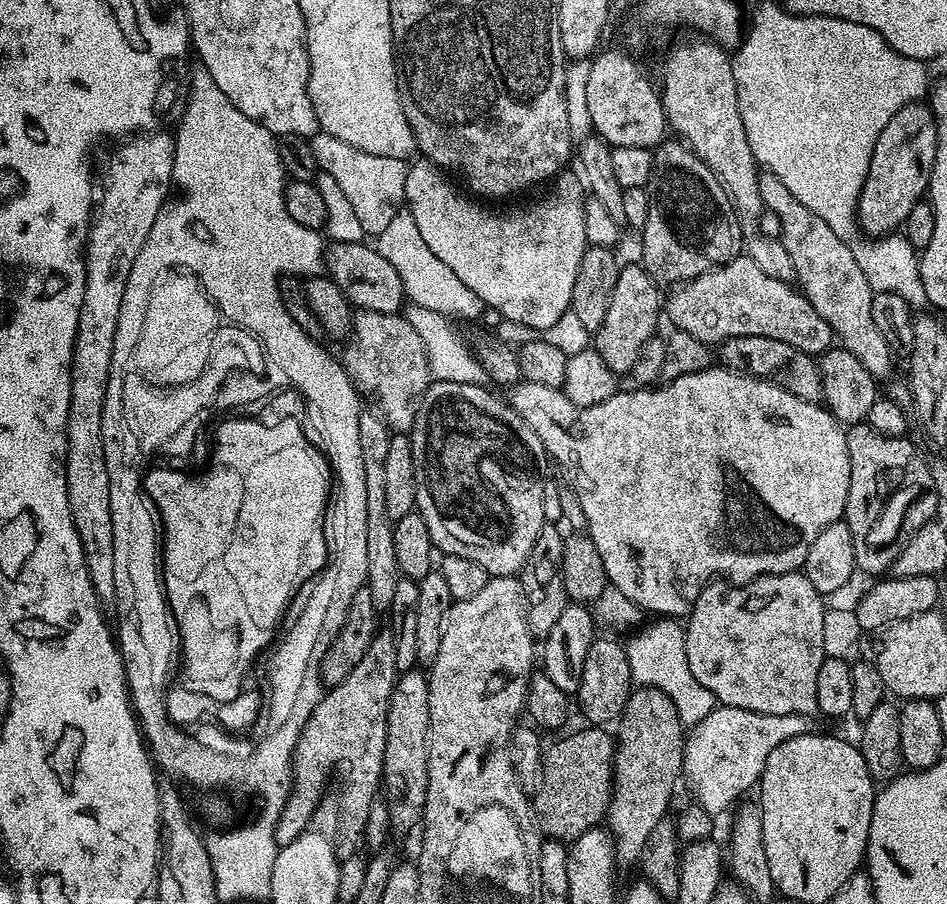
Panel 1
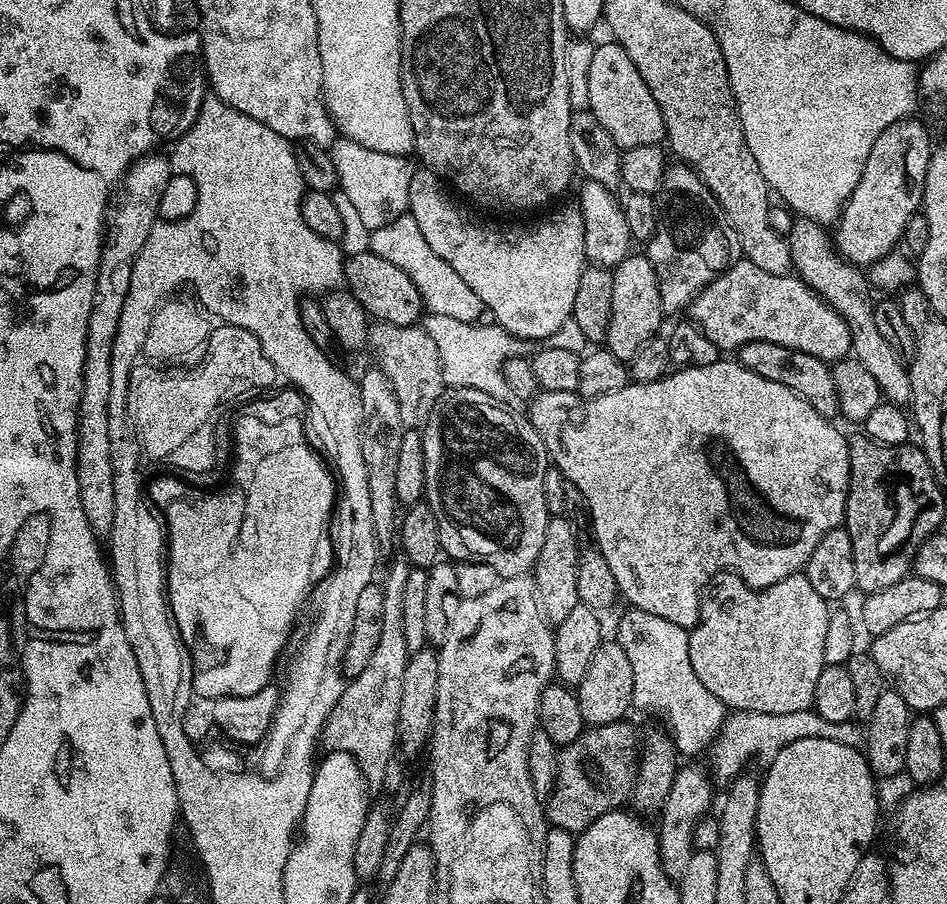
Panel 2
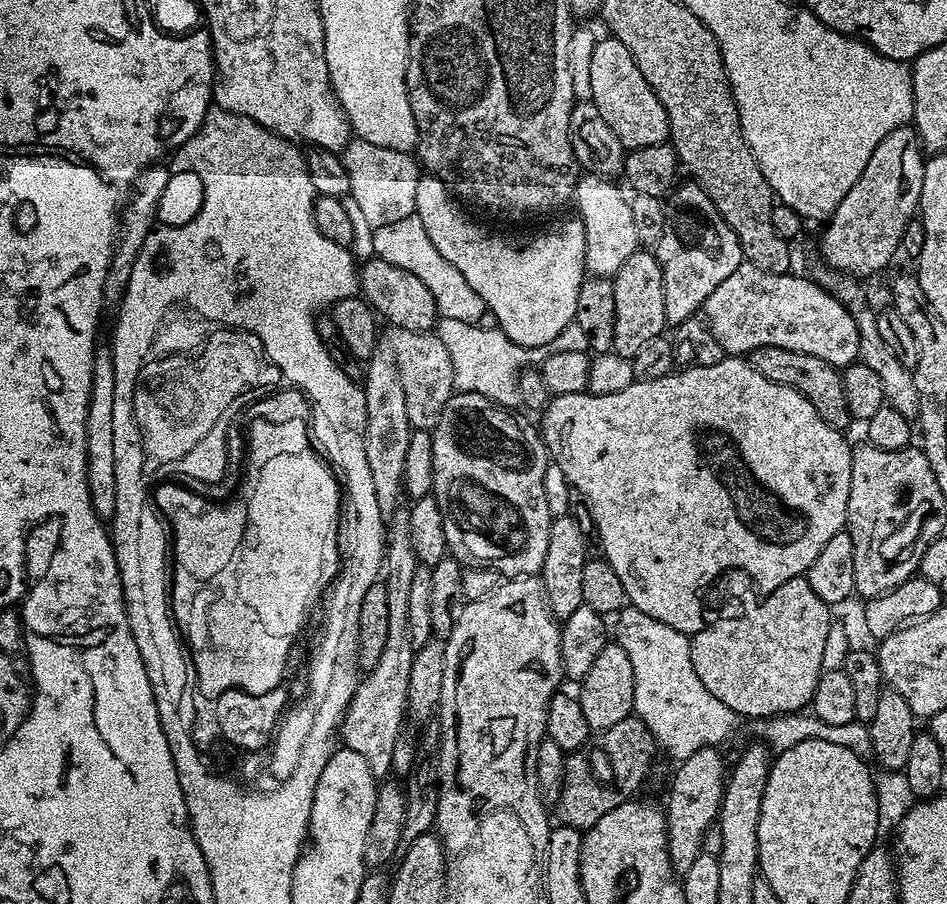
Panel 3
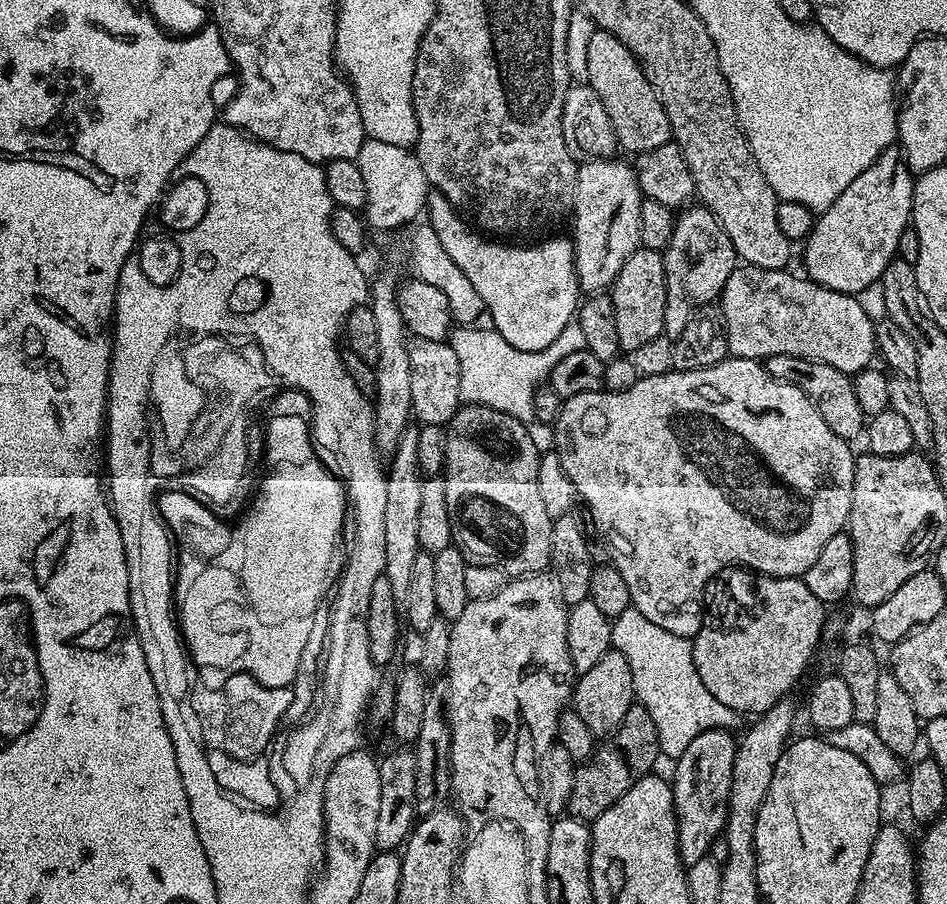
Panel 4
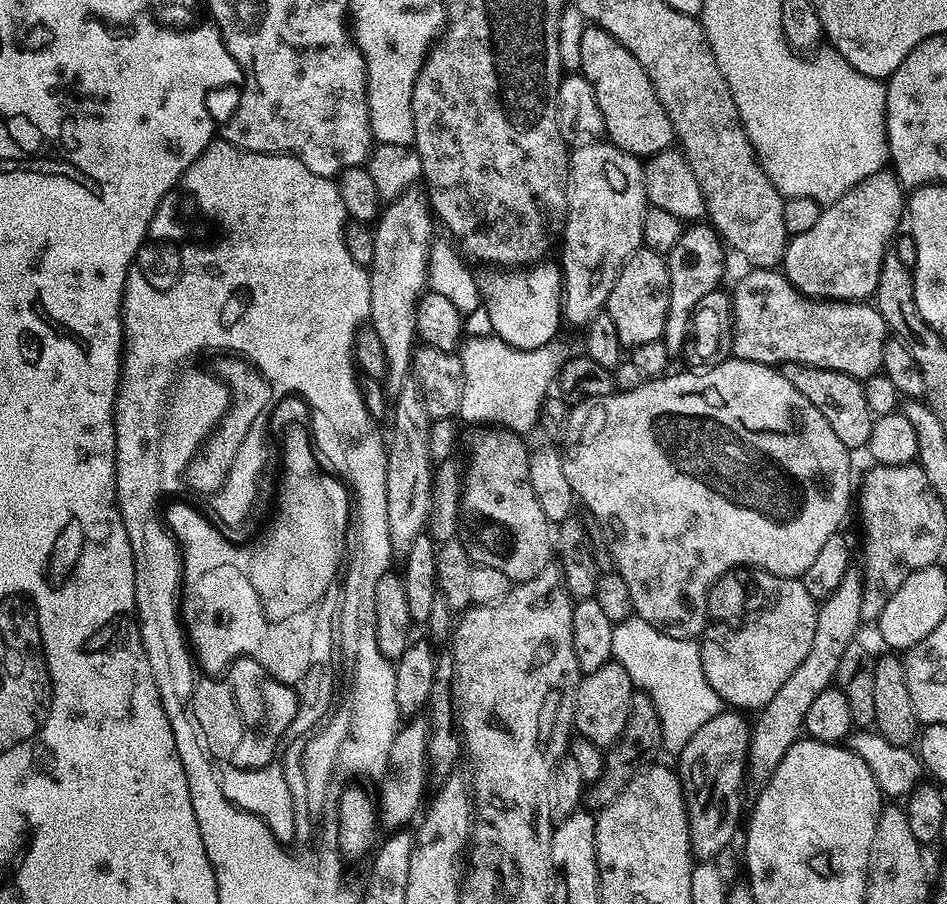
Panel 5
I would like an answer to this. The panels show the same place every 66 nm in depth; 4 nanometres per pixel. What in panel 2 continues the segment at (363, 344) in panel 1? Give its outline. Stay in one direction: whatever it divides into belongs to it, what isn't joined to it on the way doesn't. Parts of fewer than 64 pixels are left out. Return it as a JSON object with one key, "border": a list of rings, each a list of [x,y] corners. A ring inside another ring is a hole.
{"border":[[[376,322],[368,329],[368,348],[376,355],[375,367],[392,384],[405,429],[423,429],[430,410],[434,410],[434,402],[446,391],[442,366],[438,362],[438,346],[434,346],[430,334],[420,326],[403,328]]]}

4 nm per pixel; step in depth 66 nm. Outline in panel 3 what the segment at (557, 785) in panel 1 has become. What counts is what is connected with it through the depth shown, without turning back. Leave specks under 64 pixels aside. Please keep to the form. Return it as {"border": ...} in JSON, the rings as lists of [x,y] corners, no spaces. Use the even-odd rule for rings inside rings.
{"border":[[[635,714],[622,718],[622,722],[617,722],[614,726],[603,729],[599,736],[600,748],[604,751],[609,766],[612,767],[612,784],[620,792],[615,792],[614,789],[596,781],[596,752],[592,746],[567,753],[562,790],[558,802],[554,805],[554,812],[560,815],[559,823],[563,827],[587,830],[590,826],[594,826],[594,822],[598,822],[598,818],[610,814],[614,806],[622,806],[622,802],[629,800],[629,794],[639,793],[636,791],[644,780],[644,771],[651,766],[652,755],[658,752],[658,745],[651,730],[646,726],[646,722],[642,722]]]}

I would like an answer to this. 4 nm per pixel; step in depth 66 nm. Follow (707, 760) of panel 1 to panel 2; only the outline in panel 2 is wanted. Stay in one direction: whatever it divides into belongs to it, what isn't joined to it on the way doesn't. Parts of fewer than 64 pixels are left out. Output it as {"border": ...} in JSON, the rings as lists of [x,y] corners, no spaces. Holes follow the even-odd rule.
{"border":[[[812,708],[794,710],[794,714],[762,714],[761,712],[733,711],[725,719],[724,727],[717,733],[710,745],[712,752],[711,775],[723,782],[731,782],[745,771],[744,768],[755,758],[761,766],[767,766],[778,758],[778,750],[790,746],[790,742],[802,742],[802,738],[830,738],[830,742],[842,742],[842,746],[857,747],[862,740],[862,732],[855,728],[852,720],[846,722],[826,722]]]}

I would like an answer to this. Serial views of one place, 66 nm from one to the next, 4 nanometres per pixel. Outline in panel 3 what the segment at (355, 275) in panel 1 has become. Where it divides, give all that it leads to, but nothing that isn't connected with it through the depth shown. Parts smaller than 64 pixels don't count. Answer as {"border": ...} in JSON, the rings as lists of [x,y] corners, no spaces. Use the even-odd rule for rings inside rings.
{"border":[[[375,258],[365,259],[358,268],[358,288],[362,299],[372,307],[377,317],[389,320],[392,328],[411,332],[432,332],[438,323],[434,294],[414,274],[390,266],[390,262]]]}

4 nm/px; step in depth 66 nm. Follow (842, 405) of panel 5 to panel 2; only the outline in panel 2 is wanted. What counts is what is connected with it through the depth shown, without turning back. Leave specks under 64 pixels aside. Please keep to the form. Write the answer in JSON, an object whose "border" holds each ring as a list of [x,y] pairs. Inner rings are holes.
{"border":[[[746,342],[738,350],[738,363],[761,378],[770,378],[770,382],[782,382],[782,386],[810,402],[818,414],[829,418],[840,416],[838,390],[834,390],[829,361],[814,358],[814,354],[802,354],[802,350],[794,350],[790,346],[778,346],[778,342]]]}

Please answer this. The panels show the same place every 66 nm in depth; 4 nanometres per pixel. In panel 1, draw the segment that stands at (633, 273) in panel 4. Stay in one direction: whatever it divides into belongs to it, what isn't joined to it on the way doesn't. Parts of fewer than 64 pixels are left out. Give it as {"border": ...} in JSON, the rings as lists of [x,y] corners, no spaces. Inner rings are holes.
{"border":[[[625,263],[621,267],[614,294],[610,298],[610,310],[606,310],[606,322],[602,322],[600,329],[594,333],[595,350],[612,372],[631,373],[634,362],[638,362],[638,354],[642,354],[642,346],[646,346],[648,339],[657,335],[656,323],[662,320],[660,292],[661,285],[639,263]]]}

